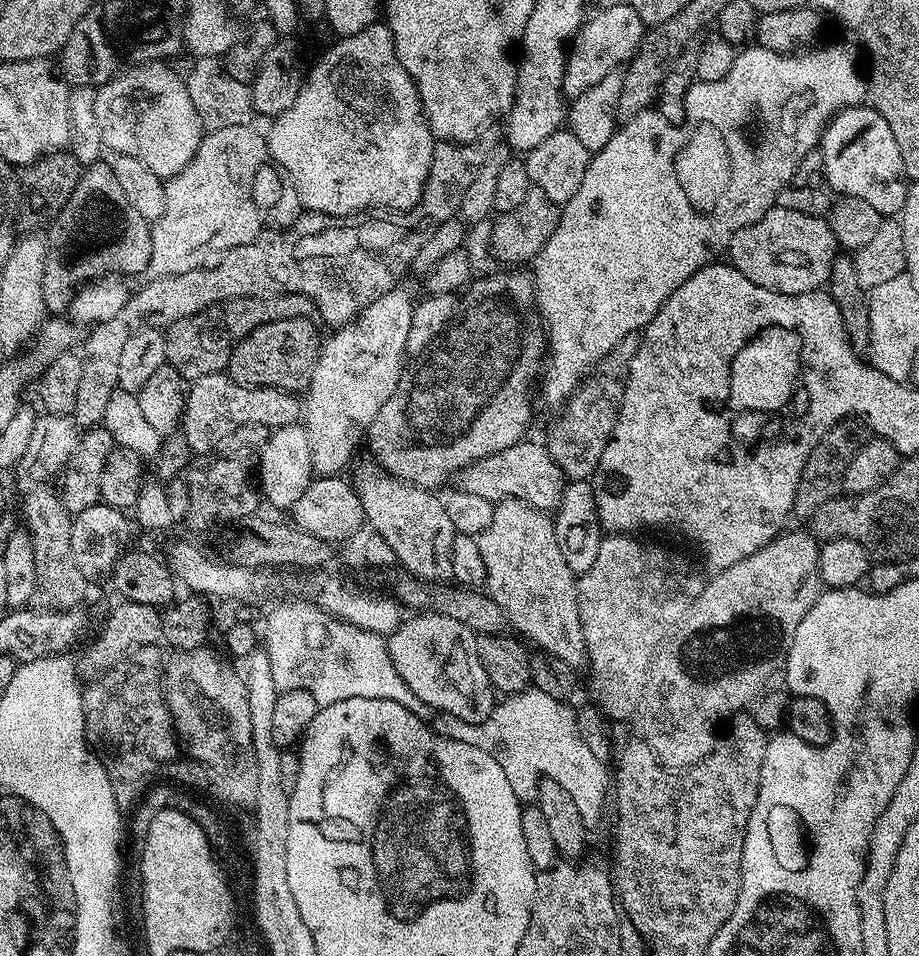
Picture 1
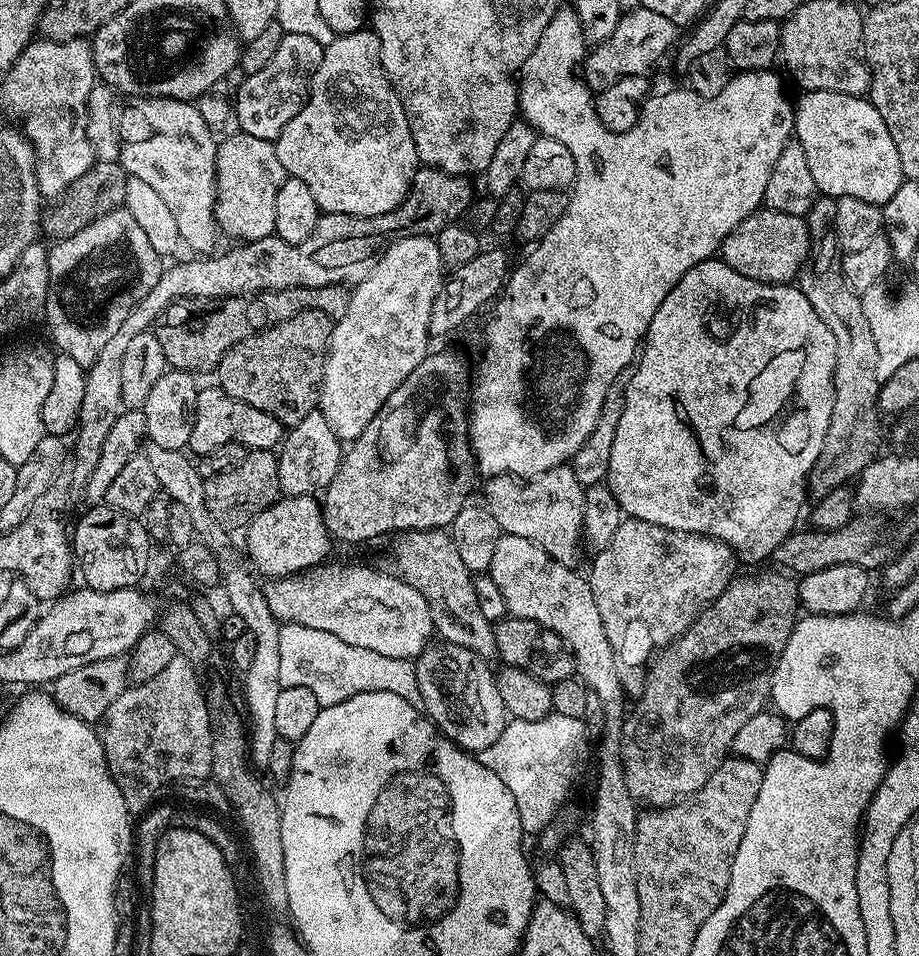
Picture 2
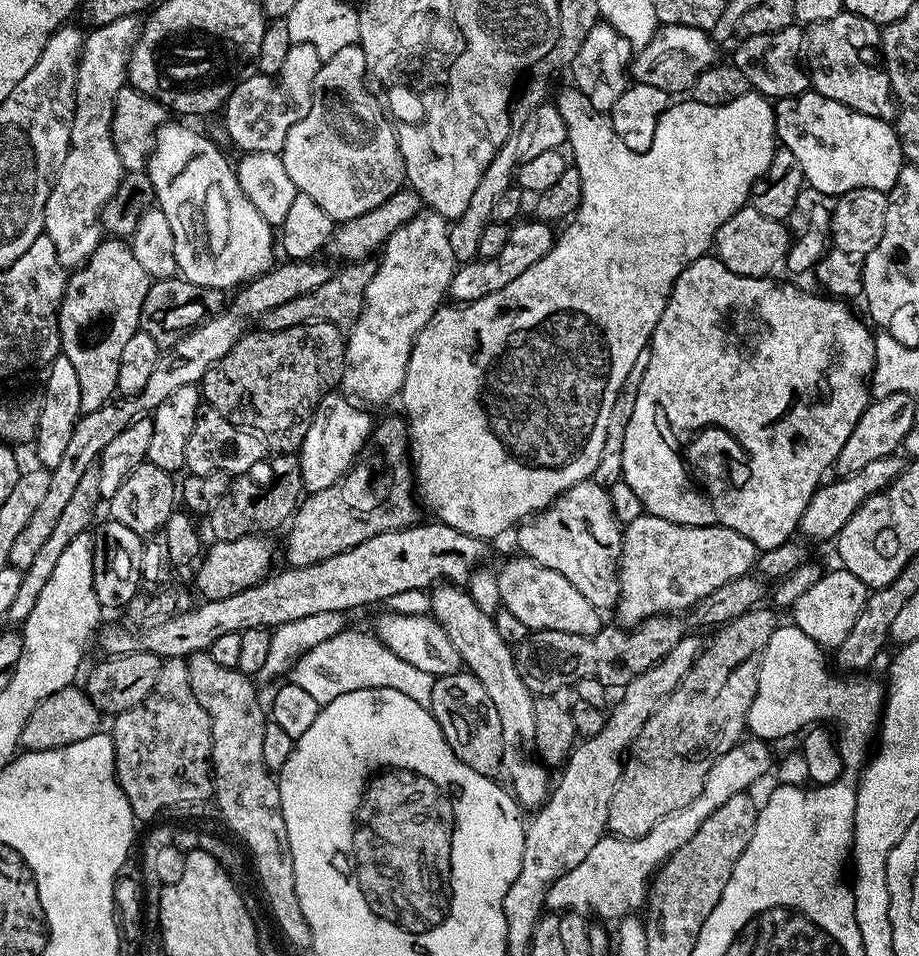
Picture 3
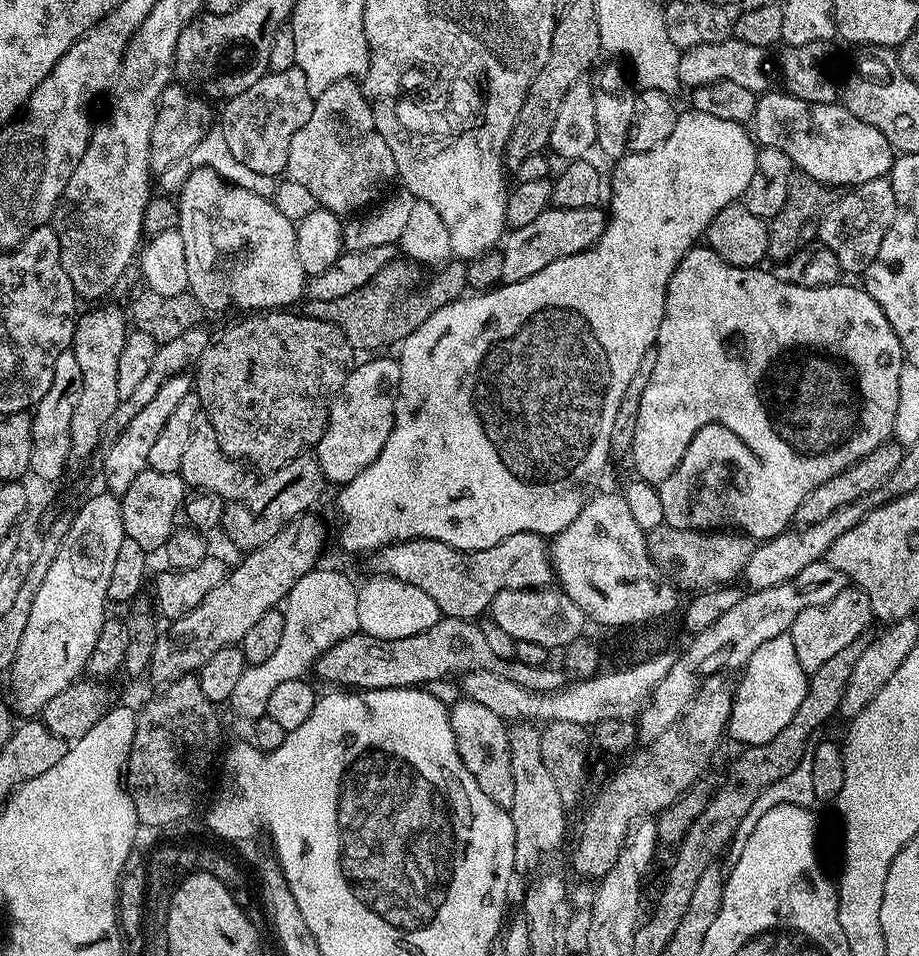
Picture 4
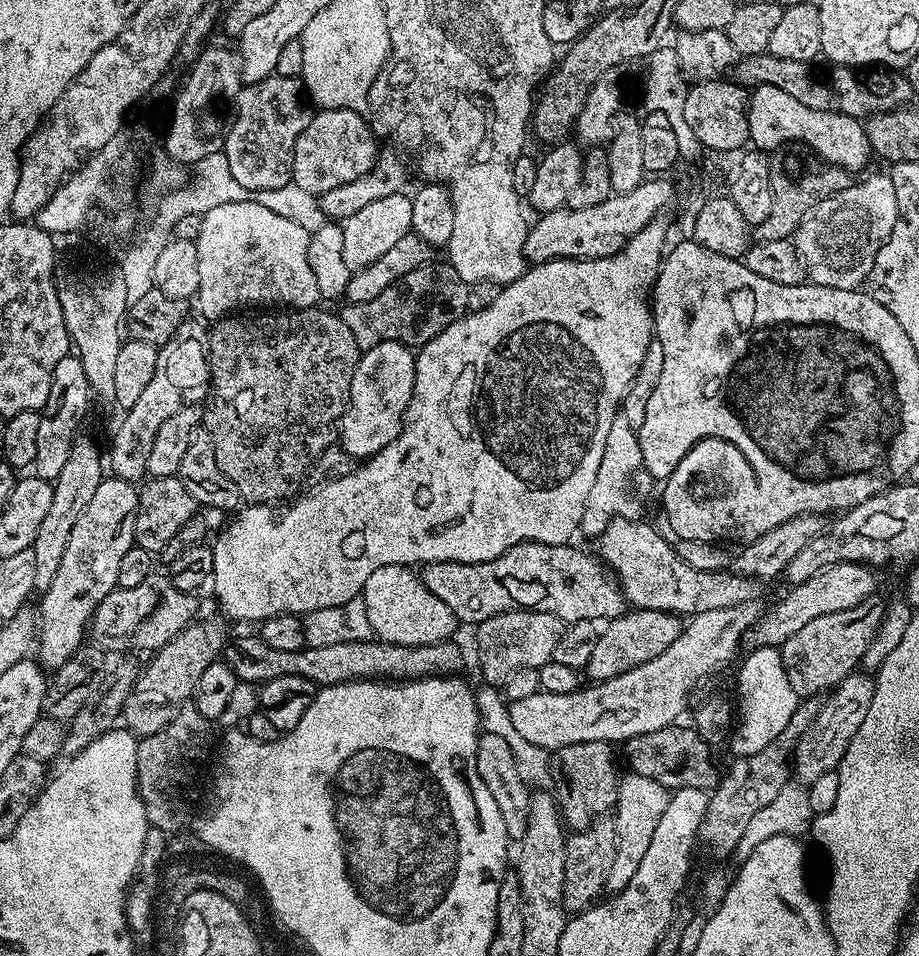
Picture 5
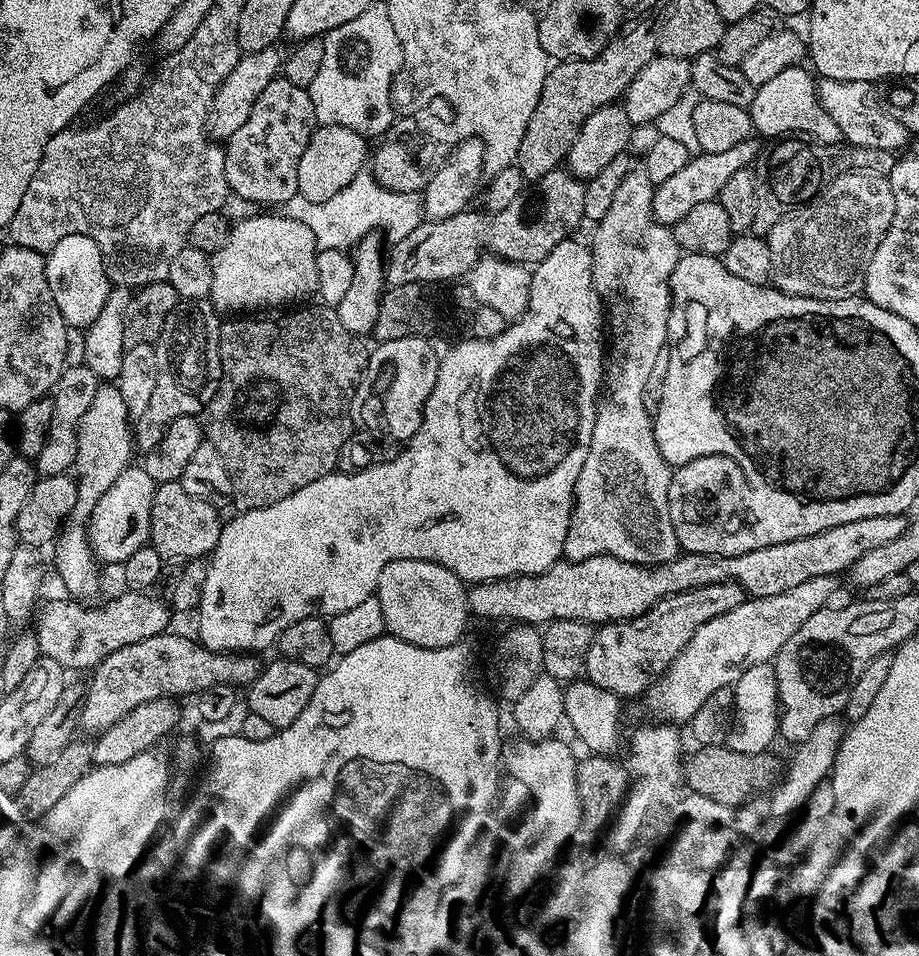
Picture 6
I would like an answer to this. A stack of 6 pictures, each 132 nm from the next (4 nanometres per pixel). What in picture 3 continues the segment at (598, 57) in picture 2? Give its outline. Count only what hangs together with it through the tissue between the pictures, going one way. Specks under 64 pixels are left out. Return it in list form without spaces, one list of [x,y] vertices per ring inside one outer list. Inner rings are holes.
[[[673,24],[657,27],[654,38],[650,38],[650,42],[646,42],[646,46],[633,55],[631,79],[638,84],[658,86],[658,90],[666,90],[670,94],[691,93],[694,82],[698,82],[701,74],[717,63],[716,48],[717,41],[705,29]]]

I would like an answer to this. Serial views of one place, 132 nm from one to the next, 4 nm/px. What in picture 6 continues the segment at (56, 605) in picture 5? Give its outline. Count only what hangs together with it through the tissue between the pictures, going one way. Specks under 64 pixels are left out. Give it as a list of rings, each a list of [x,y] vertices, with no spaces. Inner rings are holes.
[[[129,466],[122,474],[118,474],[114,486],[110,486],[110,490],[106,490],[106,494],[102,494],[102,498],[98,498],[98,506],[94,506],[88,523],[88,544],[92,548],[92,555],[101,565],[123,565],[124,560],[130,558],[130,554],[134,554],[134,550],[143,548],[149,543],[150,506],[154,502],[156,485],[154,478],[150,478],[150,474],[146,474],[146,470],[142,466]]]

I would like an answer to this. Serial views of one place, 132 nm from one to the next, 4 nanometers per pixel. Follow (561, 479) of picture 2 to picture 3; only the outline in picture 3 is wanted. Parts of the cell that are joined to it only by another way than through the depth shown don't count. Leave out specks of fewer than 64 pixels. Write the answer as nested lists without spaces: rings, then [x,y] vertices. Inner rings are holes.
[[[591,478],[578,482],[578,486],[570,486],[570,490],[562,493],[549,508],[523,521],[515,529],[514,535],[520,547],[517,549],[523,555],[546,566],[546,570],[558,570],[558,574],[562,574],[566,582],[571,582],[586,598],[586,602],[601,610],[615,609],[616,601],[620,599],[620,551],[624,534],[611,506],[609,489],[598,486]]]

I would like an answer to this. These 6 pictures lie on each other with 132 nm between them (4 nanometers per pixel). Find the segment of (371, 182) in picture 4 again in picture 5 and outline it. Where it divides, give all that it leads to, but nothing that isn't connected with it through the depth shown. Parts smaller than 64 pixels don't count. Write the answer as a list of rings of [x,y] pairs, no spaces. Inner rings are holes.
[[[325,108],[315,114],[317,116],[309,119],[294,146],[291,183],[319,194],[334,190],[334,186],[346,186],[354,182],[354,178],[362,178],[362,174],[369,172],[378,155],[378,140],[369,121],[354,110]]]

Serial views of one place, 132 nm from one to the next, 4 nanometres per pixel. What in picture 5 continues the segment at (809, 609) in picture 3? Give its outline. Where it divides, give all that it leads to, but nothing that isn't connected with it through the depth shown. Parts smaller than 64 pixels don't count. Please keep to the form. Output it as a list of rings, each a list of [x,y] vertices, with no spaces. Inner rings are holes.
[[[879,595],[871,596],[858,606],[850,606],[850,610],[822,614],[814,618],[814,622],[802,626],[794,638],[783,644],[780,657],[786,666],[786,678],[790,678],[790,686],[794,686],[797,697],[827,694],[861,667],[866,646],[870,646],[870,638],[874,638],[884,620],[886,604],[880,599]]]

